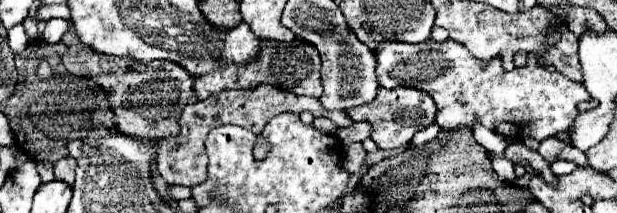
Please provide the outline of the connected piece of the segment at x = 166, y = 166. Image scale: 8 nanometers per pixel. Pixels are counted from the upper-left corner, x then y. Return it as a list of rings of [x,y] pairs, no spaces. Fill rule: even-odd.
[[[260,84],[254,90],[224,90],[220,94],[208,96],[206,100],[188,104],[180,116],[180,122],[178,122],[180,124],[178,136],[174,136],[174,138],[168,136],[168,138],[158,140],[158,158],[156,158],[158,172],[168,184],[196,186],[196,184],[204,182],[208,158],[206,158],[206,152],[202,150],[202,146],[204,146],[208,132],[220,124],[236,124],[236,126],[242,126],[250,132],[256,132],[258,139],[253,155],[255,159],[263,160],[270,150],[270,144],[261,135],[262,128],[268,124],[268,120],[272,120],[274,116],[282,114],[282,112],[302,112],[302,110],[310,110],[314,116],[326,116],[338,128],[348,128],[354,124],[346,112],[324,112],[324,108],[320,108],[318,98],[296,96],[292,92],[284,92],[284,90],[274,88],[270,84]]]

